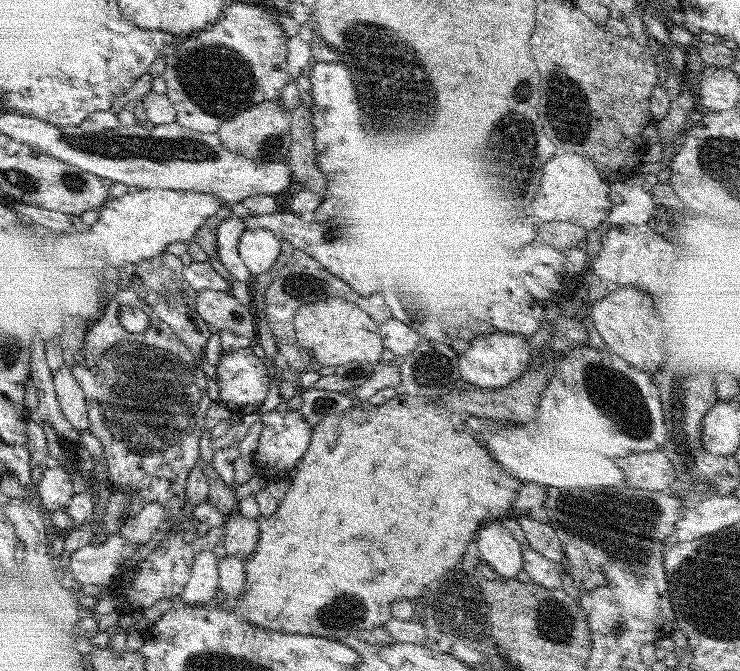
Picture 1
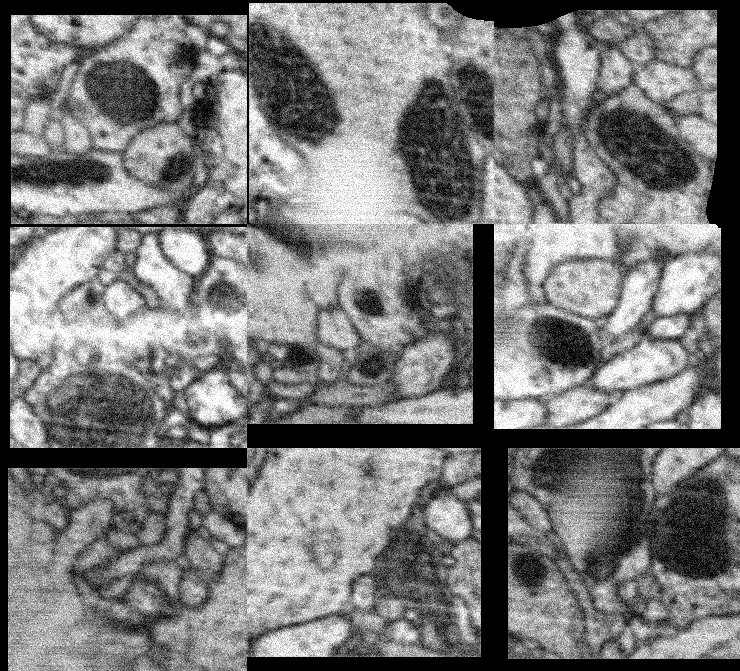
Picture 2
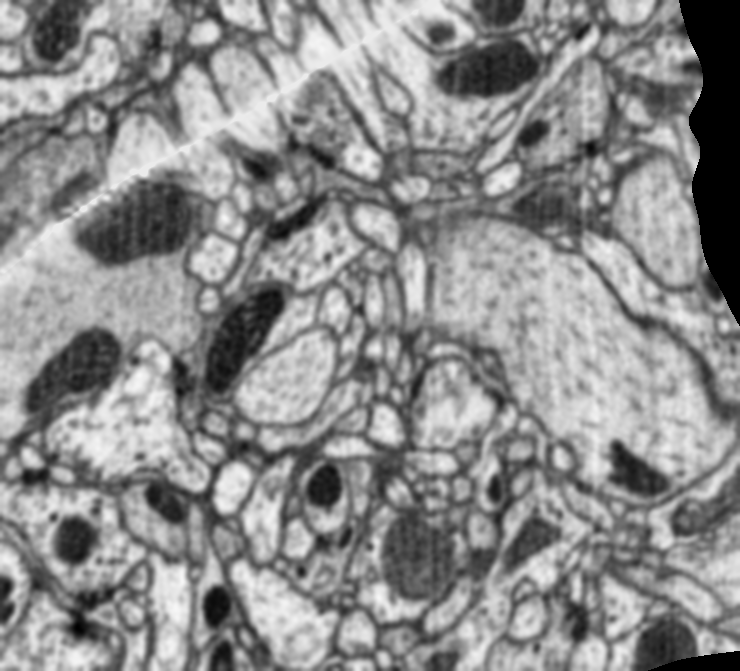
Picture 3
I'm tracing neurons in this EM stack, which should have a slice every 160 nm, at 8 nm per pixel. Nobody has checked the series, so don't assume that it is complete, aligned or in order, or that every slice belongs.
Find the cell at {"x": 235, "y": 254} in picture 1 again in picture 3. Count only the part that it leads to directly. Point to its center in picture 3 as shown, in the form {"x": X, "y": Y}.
{"x": 261, "y": 520}

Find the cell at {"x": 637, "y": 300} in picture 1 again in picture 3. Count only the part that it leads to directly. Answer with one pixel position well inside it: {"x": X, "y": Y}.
{"x": 247, "y": 86}

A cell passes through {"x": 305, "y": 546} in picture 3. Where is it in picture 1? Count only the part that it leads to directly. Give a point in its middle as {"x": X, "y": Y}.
{"x": 201, "y": 275}

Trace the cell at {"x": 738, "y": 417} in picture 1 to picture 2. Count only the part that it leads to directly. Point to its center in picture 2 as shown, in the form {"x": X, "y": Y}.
{"x": 649, "y": 362}

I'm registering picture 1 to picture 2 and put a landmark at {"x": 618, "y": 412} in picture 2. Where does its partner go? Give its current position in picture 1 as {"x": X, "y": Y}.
{"x": 671, "y": 486}

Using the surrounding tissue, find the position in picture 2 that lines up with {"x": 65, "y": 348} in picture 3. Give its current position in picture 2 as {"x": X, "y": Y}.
{"x": 323, "y": 87}

